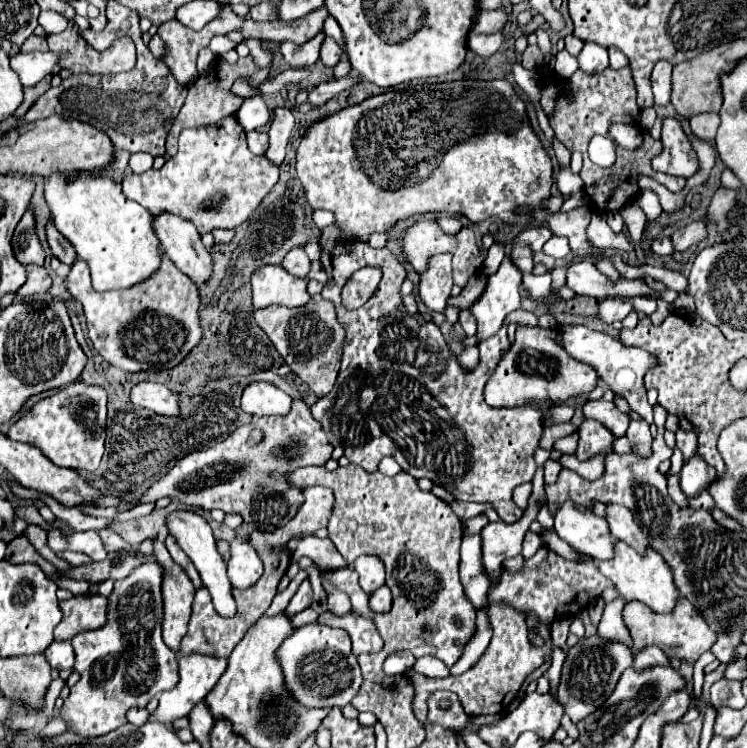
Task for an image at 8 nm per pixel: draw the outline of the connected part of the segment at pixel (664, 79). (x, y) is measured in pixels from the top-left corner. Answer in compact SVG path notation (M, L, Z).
M660 60L652 70L652 92L656 106L670 104L670 62Z

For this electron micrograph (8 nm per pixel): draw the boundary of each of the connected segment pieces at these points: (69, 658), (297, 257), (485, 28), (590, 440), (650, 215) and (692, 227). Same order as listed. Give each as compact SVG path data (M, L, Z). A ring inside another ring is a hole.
M52 642L48 646L48 650L44 650L44 656L48 658L50 666L56 670L72 668L72 664L75 662L74 650L72 650L70 642Z
M292 248L292 250L284 256L282 266L284 266L292 276L306 278L312 264L310 264L310 260L308 260L308 256L306 256L306 252L304 252L302 248Z
M494 10L494 12L480 12L474 26L472 26L472 32L474 34L494 34L498 32L504 22L508 20L508 12L506 10Z
M584 420L580 424L580 440L576 448L578 460L588 460L596 454L612 454L614 452L612 432L606 426L600 426L596 420Z
M642 190L642 192L636 196L636 204L644 210L644 214L646 214L648 220L656 220L656 218L660 216L660 212L662 212L658 194L652 192L652 190Z
M692 222L686 228L672 234L672 244L678 252L688 250L690 246L702 242L706 238L706 222Z

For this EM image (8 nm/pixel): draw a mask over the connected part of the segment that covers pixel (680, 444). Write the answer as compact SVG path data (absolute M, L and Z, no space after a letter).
M678 430L676 432L676 448L680 448L680 452L684 454L684 462L688 458L692 458L692 454L696 454L696 434Z

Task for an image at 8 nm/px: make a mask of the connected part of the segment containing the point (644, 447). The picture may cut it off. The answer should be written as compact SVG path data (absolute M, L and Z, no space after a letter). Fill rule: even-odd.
M632 420L628 426L626 438L632 444L632 454L636 454L640 458L648 458L652 454L652 434L644 420L640 420L640 422Z

